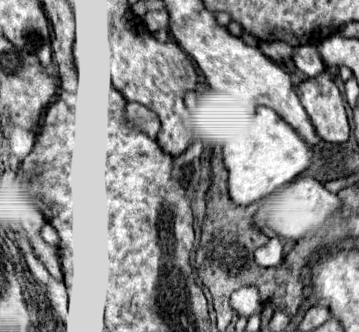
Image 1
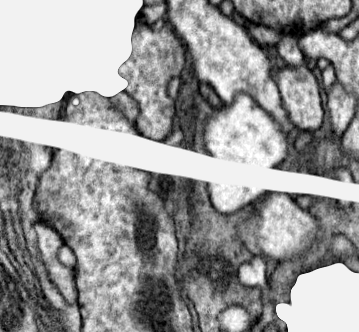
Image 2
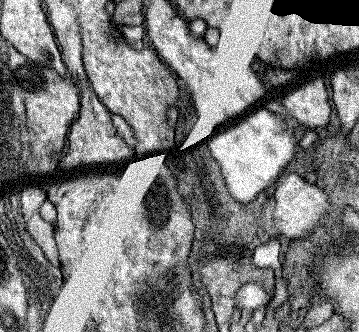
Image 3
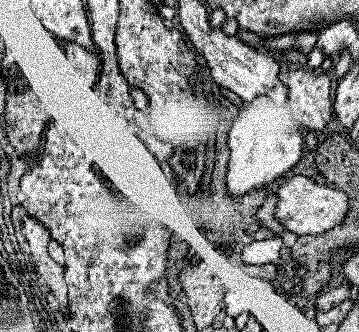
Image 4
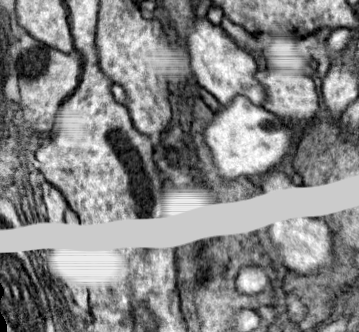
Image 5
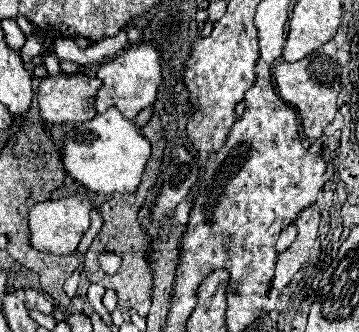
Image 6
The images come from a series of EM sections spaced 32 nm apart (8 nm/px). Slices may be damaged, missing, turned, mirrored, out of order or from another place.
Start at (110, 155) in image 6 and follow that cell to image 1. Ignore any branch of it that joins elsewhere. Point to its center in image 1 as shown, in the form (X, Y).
(267, 156)

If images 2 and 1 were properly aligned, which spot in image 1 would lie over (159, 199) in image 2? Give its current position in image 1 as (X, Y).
(180, 188)

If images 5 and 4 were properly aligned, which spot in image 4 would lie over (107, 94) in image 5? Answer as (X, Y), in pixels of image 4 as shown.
(127, 97)

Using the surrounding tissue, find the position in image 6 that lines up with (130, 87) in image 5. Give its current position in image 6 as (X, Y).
(226, 105)

